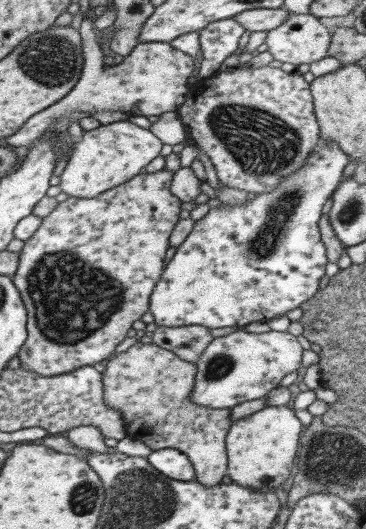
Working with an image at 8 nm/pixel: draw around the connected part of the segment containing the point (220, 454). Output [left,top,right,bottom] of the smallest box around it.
[100,341,232,487]

